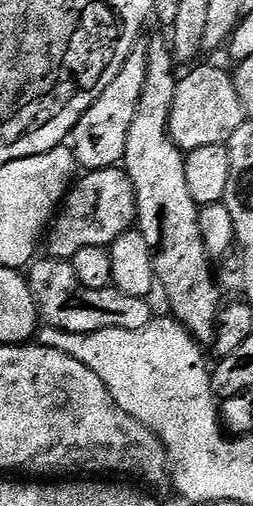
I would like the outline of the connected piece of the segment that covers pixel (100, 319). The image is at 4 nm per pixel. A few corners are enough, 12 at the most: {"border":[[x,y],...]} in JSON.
{"border":[[35,258],[41,318],[61,331],[144,329],[151,304],[84,289],[73,262]]}

